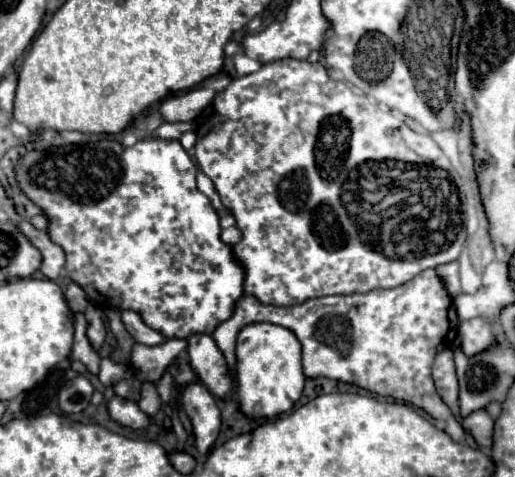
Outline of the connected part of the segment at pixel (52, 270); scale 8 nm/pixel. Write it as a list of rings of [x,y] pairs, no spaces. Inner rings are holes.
[[[20,222],[18,228],[42,252],[42,266],[40,266],[42,274],[50,280],[56,280],[60,276],[60,270],[64,268],[64,262],[66,262],[64,250],[58,244],[54,244],[46,232],[34,228],[30,222]]]

